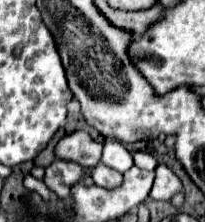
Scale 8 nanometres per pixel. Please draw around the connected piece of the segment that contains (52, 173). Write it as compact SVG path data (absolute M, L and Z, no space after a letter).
M56 159L46 167L44 183L58 199L64 199L70 195L70 185L78 183L84 175L84 167L78 167L78 163Z

